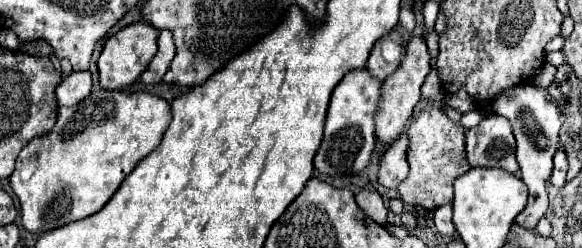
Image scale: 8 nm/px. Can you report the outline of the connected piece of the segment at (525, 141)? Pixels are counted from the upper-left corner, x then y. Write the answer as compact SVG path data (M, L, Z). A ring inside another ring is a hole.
M518 85L514 89L500 93L494 99L492 109L496 115L506 117L514 129L516 161L520 165L520 177L530 189L528 203L526 203L524 211L516 217L516 221L520 221L520 225L526 229L534 229L536 223L540 221L540 217L544 217L544 213L548 209L546 183L552 173L552 157L554 157L556 149L560 147L558 131L564 123L564 117L560 113L560 107L556 105L556 101L550 97L550 93L546 89L540 89L538 85Z

